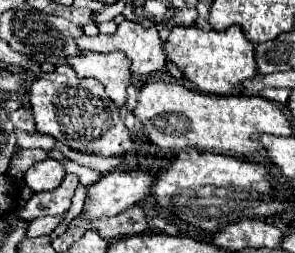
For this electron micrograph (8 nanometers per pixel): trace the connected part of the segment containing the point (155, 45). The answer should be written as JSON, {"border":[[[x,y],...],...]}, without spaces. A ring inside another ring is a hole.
{"border":[[[123,21],[117,25],[115,35],[95,35],[95,37],[79,37],[79,49],[111,53],[123,51],[131,59],[131,71],[137,75],[149,75],[165,69],[167,57],[163,53],[163,43],[155,27],[145,29],[137,23]]]}

